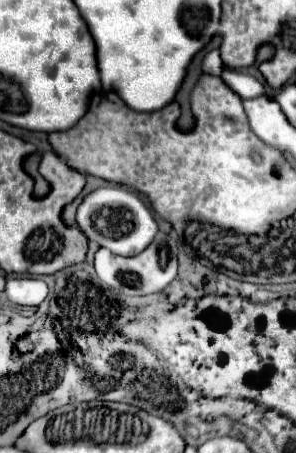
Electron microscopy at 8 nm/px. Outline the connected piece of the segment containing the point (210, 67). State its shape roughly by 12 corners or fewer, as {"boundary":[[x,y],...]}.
{"boundary":[[217,49],[203,57],[201,69],[207,75],[221,77],[225,65]]}

